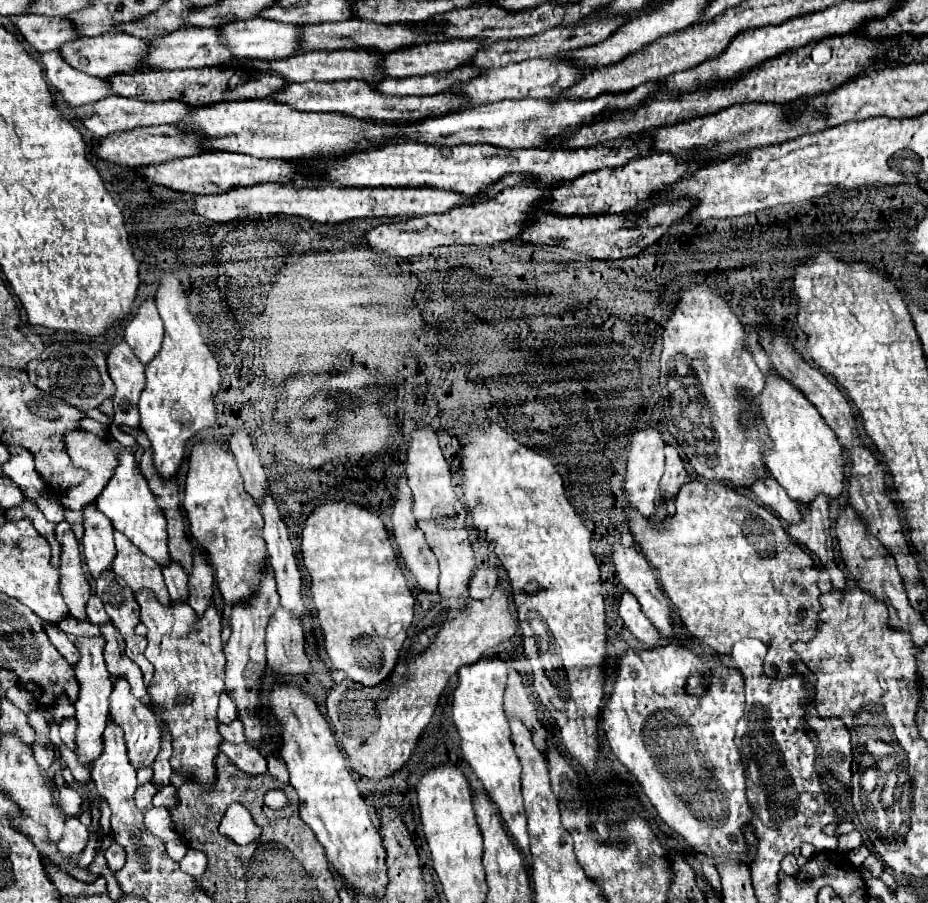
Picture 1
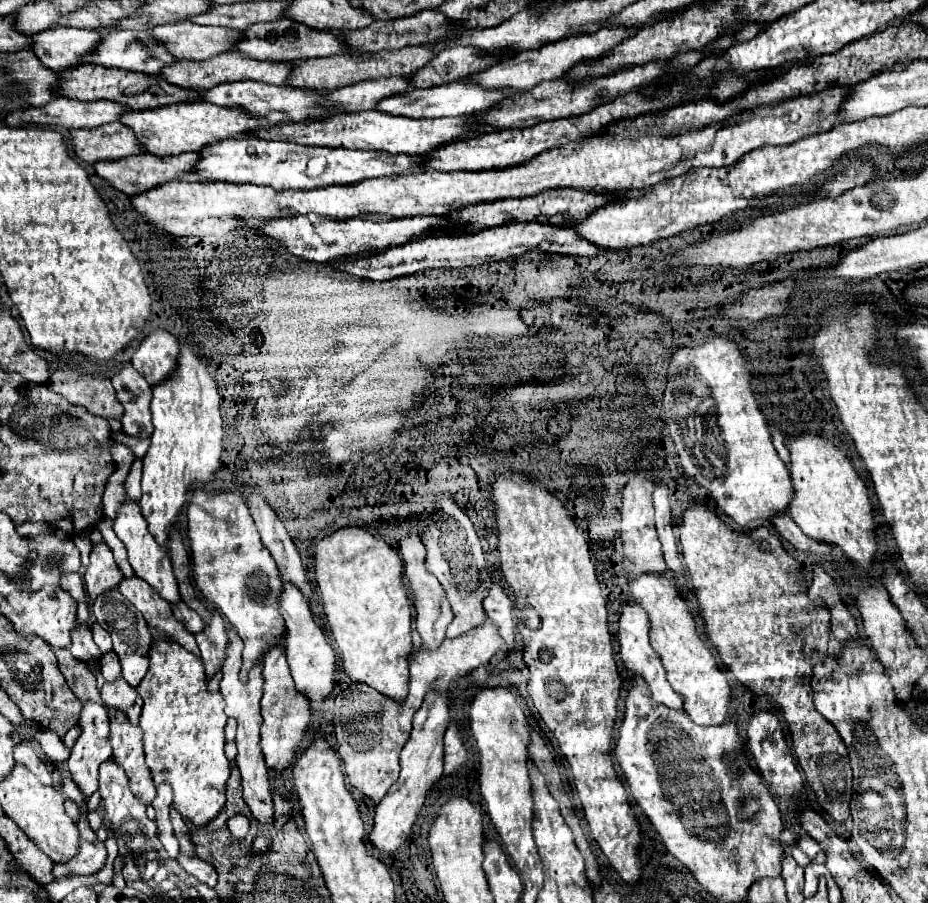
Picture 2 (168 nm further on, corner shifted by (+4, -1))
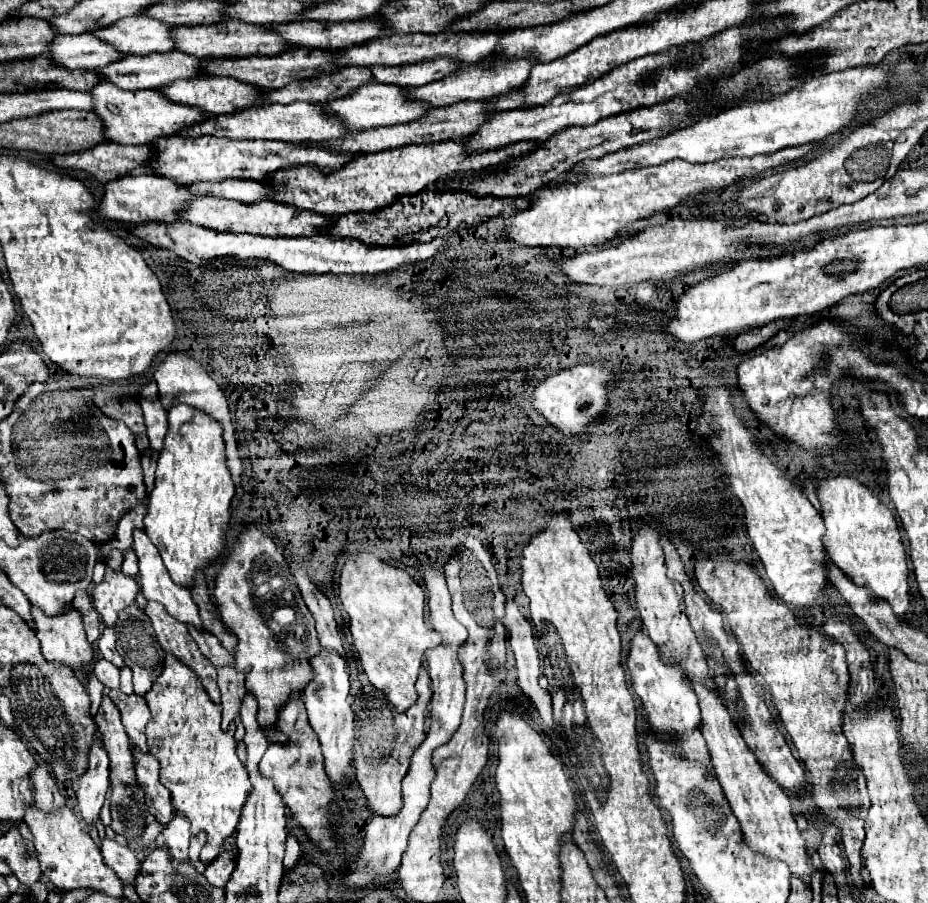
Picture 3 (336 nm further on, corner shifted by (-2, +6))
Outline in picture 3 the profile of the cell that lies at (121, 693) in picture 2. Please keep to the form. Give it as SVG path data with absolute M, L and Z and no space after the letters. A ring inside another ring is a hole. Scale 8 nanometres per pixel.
M112 690L110 700L120 710L120 718L122 718L124 730L126 730L126 734L130 738L132 748L146 754L148 746L146 746L144 728L146 728L146 724L150 720L150 710L148 710L148 704L144 702L144 698L136 696L136 694L126 696L120 690Z

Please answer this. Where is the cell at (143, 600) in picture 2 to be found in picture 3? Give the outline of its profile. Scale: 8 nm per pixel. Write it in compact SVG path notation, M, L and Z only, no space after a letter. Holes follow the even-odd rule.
M146 602L146 614L150 616L160 648L166 654L176 656L186 666L190 666L200 678L210 700L220 704L220 690L216 686L216 668L210 664L210 660L202 656L196 642L190 638L188 628L182 626L182 622L170 618L170 614L156 602Z

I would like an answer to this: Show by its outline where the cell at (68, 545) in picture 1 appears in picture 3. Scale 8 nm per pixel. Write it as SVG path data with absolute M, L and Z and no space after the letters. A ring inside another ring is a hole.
M104 658L96 660L94 674L108 690L118 690L120 688L120 670L114 668L114 664L110 664L108 660L104 660Z

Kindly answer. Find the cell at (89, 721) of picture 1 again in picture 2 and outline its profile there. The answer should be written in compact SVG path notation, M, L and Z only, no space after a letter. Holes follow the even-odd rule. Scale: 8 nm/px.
M84 701L82 711L80 711L80 721L78 721L82 733L70 751L68 769L74 777L74 783L80 787L80 791L86 797L98 789L98 767L100 767L100 763L112 755L112 749L108 745L108 721L110 721L110 715L108 715L106 705L94 703L94 701Z

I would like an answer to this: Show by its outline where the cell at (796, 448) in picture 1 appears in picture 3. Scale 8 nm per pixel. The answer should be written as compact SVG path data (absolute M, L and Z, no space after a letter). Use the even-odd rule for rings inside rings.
M836 476L836 478L824 478L820 480L820 486L816 490L818 500L822 504L824 512L824 524L826 524L826 550L830 560L840 566L840 570L858 586L868 586L870 594L874 600L884 600L892 606L896 618L906 620L904 616L910 612L910 586L908 586L908 558L906 550L900 538L898 524L892 516L892 512L880 502L880 498L866 486L862 486L856 478L852 476Z

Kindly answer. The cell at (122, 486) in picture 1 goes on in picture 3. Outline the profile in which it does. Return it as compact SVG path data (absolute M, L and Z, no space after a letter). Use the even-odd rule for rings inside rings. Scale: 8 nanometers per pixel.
M136 530L136 532L134 532L134 552L136 552L136 556L138 556L138 566L140 566L142 596L144 596L146 600L152 600L152 602L162 604L164 610L166 610L172 618L184 622L186 626L194 626L196 630L202 630L202 620L200 620L200 616L198 616L198 606L194 604L194 600L192 600L192 596L190 596L190 590L180 588L180 586L176 586L176 584L170 580L170 574L166 572L164 562L162 562L162 558L160 558L156 546L148 540L148 536L146 536L142 530Z

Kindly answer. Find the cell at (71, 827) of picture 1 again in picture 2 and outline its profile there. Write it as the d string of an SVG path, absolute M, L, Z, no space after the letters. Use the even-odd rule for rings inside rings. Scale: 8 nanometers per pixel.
M86 799L82 801L82 805L78 807L80 809L80 817L78 817L78 833L80 833L80 849L76 851L76 857L72 857L72 861L68 861L68 865L56 865L52 869L54 871L54 877L60 879L62 875L90 875L90 873L96 873L104 861L106 861L106 849L104 849L104 843L100 843L94 835L94 831L90 829L88 825L88 819L86 819Z

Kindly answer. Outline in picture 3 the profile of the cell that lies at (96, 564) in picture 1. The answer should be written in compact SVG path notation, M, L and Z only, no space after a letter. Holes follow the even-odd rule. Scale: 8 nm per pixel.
M106 568L104 582L94 586L94 592L92 592L94 608L102 616L104 626L108 628L116 626L120 610L134 604L136 596L138 596L136 580L128 578L122 572L114 572L112 568Z

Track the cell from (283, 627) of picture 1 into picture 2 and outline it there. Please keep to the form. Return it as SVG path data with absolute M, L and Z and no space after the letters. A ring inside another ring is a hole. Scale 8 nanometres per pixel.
M274 645L268 649L264 657L264 695L262 695L262 753L264 761L272 769L286 769L290 767L294 755L300 751L300 741L304 735L304 729L314 723L314 717L308 709L308 697L302 693L296 693L296 685L292 681L284 647Z

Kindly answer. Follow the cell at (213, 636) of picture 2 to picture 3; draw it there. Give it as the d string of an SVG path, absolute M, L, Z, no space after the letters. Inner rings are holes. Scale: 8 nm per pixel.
M236 668L218 670L218 688L222 692L222 730L228 730L232 722L240 718L240 704L246 696L246 676Z

